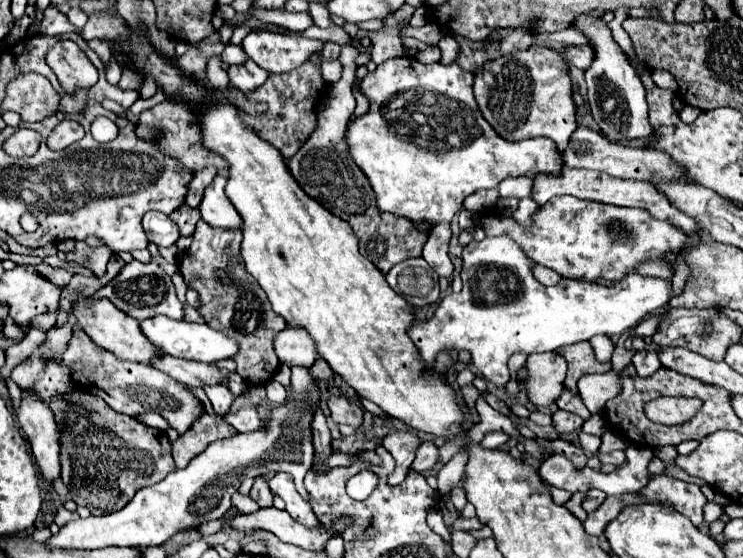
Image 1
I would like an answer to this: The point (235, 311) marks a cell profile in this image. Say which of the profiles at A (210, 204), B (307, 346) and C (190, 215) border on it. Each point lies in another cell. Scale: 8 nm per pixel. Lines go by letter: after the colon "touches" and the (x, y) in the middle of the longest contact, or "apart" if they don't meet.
A: touches (219, 227)
B: touches (272, 344)
C: touches (195, 227)

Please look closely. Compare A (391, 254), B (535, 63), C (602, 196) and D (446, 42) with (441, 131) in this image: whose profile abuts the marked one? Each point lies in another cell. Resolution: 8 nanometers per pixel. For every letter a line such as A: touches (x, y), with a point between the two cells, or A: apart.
A: touches (373, 189)
B: touches (495, 130)
C: touches (548, 172)
D: touches (446, 64)

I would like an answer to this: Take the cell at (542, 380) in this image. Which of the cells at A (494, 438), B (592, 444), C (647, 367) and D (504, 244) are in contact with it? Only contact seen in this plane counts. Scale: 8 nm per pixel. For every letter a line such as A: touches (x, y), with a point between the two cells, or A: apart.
A: apart
B: apart
C: apart
D: touches (542, 353)

